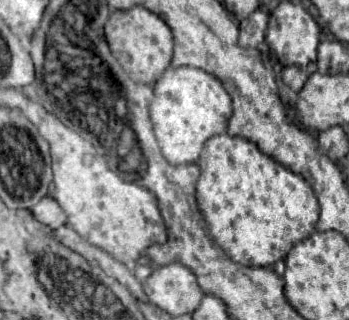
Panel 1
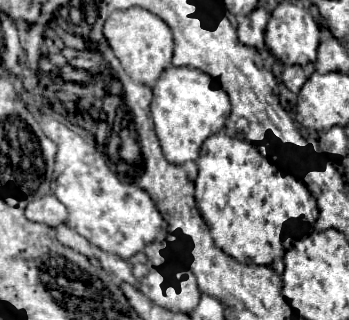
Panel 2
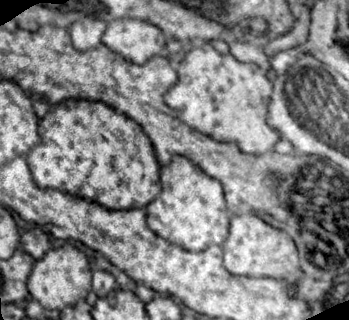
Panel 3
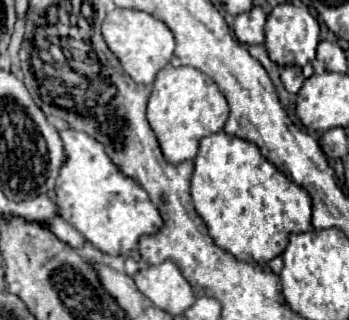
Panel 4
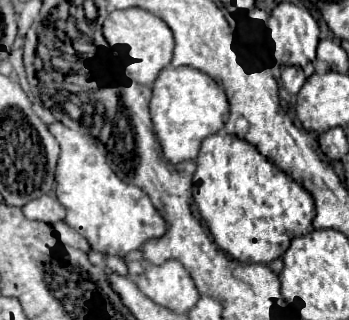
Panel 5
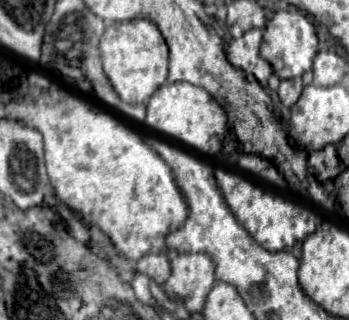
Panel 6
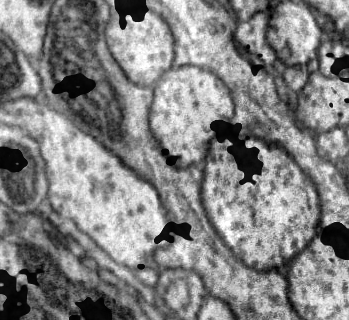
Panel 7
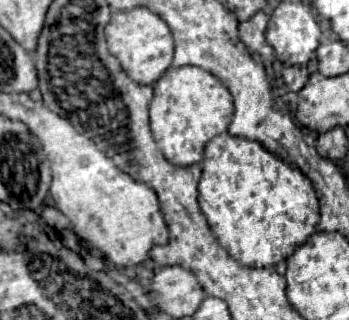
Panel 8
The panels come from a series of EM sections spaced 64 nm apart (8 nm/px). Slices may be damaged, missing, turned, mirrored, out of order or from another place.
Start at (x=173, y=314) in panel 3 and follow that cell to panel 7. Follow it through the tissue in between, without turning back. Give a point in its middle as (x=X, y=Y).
(x=252, y=35)

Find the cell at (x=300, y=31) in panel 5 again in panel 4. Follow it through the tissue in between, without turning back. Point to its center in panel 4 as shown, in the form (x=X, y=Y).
(x=292, y=35)

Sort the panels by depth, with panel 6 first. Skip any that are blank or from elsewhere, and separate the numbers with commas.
6, 7, 8, 1, 2, 5, 4, 3

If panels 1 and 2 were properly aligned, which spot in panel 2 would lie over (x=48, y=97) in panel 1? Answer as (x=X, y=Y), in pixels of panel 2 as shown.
(x=48, y=97)

